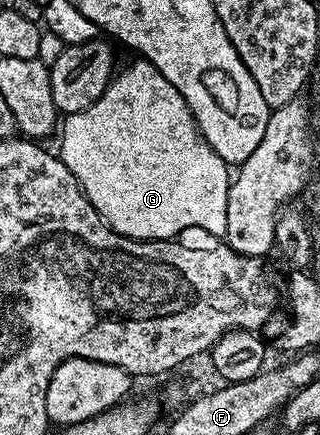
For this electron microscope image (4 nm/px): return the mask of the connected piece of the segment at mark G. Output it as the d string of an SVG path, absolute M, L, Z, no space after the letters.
M135 60L135 63L128 70L121 70L107 83L105 92L96 102L89 104L89 108L85 108L81 112L66 115L61 122L61 134L63 130L61 157L64 164L69 168L69 172L73 172L73 176L79 181L79 187L82 188L83 195L93 204L95 211L100 214L103 221L112 230L130 238L140 238L148 243L152 240L171 240L179 236L182 230L191 230L194 226L199 230L204 230L207 234L225 235L227 190L231 187L232 180L232 175L229 173L229 163L221 160L221 156L217 156L217 152L213 152L213 148L199 133L199 126L195 123L195 118L191 115L191 109L185 104L181 92L177 92L177 88L173 88L173 84L169 84L169 80L165 80L165 76L161 76L161 72L157 72L157 68L152 62Z

